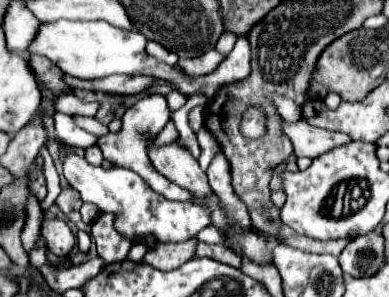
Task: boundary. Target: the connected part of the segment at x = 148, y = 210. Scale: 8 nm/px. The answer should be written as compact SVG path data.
M57 140L59 150L63 150L63 176L67 178L69 186L81 194L83 202L95 204L99 210L109 212L115 216L115 228L121 236L125 236L131 244L139 242L145 236L153 236L159 244L165 242L185 242L191 240L201 228L209 226L209 212L199 208L191 202L171 202L163 196L157 196L145 184L141 176L137 176L129 168L111 168L105 170L101 166L89 164L85 158L79 158L71 146L63 140Z

